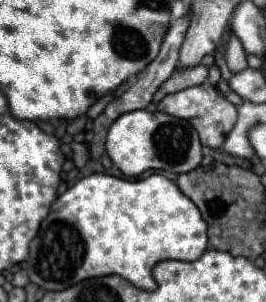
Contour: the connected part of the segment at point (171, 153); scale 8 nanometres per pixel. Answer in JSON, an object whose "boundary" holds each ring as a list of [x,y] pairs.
{"boundary":[[[144,109],[120,115],[112,123],[106,137],[106,153],[126,177],[140,177],[150,169],[164,169],[180,175],[196,169],[202,161],[202,145],[198,133],[188,121],[160,111],[148,113]]]}

